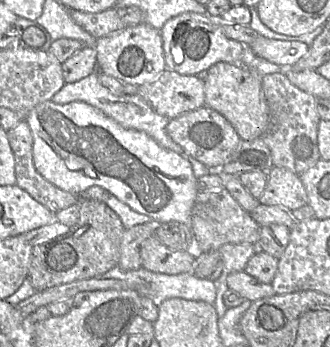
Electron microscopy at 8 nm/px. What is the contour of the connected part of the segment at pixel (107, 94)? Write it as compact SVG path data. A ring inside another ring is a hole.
M95 71L89 76L74 83L65 83L62 88L52 97L52 101L57 104L67 104L74 101L85 102L101 110L104 114L115 120L122 127L143 131L152 137L162 147L174 151L177 154L184 154L182 147L174 142L167 134L166 127L169 123L169 118L155 112L139 93L135 95L113 94L100 83L98 72L100 71Z

